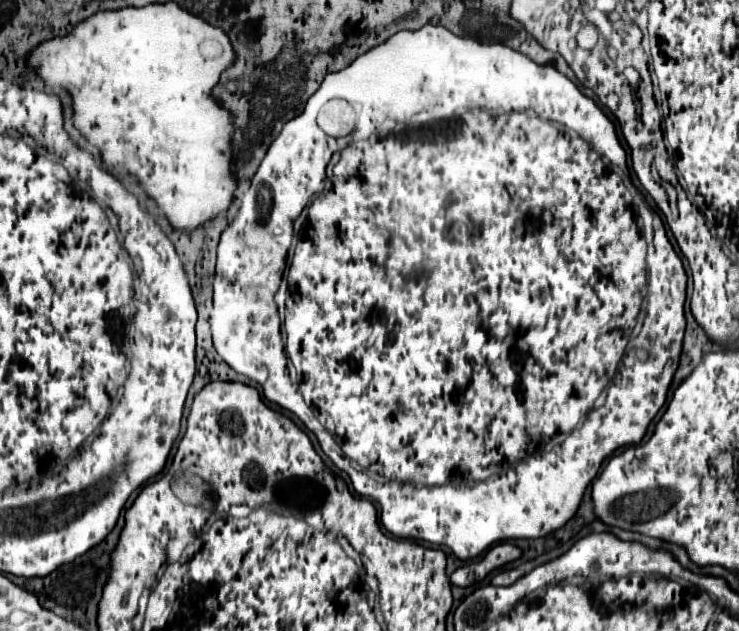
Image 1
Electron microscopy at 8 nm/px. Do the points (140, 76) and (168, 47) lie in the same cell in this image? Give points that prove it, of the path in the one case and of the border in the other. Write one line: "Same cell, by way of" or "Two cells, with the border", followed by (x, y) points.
Same cell, by way of (163, 47)

